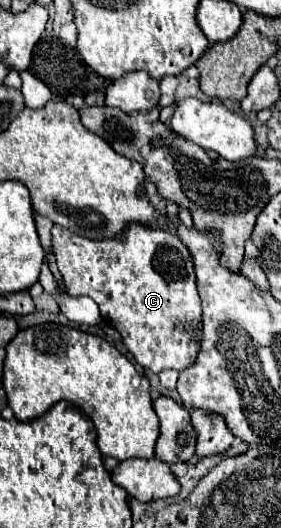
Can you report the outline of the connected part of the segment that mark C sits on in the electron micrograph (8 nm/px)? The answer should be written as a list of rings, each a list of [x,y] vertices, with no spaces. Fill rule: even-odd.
[[[54,226],[52,228],[52,246],[58,262],[58,270],[62,274],[62,282],[70,296],[90,296],[98,308],[100,316],[120,332],[124,346],[134,354],[136,362],[142,368],[152,372],[162,372],[166,368],[184,370],[194,364],[200,352],[200,298],[196,292],[196,276],[190,260],[188,248],[176,240],[166,230],[130,226],[120,238],[114,240],[90,240],[70,232],[68,228]],[[178,322],[192,326],[192,330],[178,330]]]

